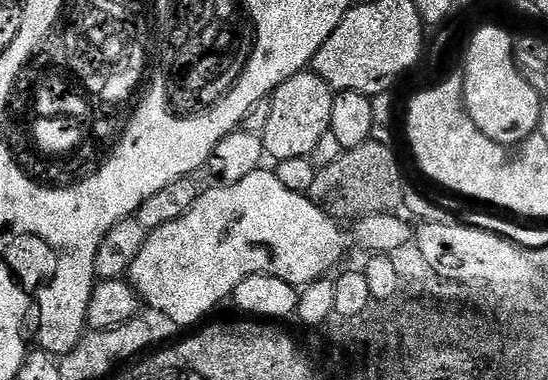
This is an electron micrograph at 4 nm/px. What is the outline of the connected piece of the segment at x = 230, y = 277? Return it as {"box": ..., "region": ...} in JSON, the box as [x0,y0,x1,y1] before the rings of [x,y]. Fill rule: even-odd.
{"box":[130,168,344,330],"region":[[[257,168],[241,181],[216,186],[220,188],[212,188],[209,192],[201,191],[185,216],[149,231],[130,273],[130,283],[147,307],[162,310],[162,314],[178,322],[180,329],[188,330],[199,325],[205,319],[203,316],[214,311],[223,300],[227,301],[238,282],[247,276],[266,272],[291,284],[305,286],[329,275],[328,271],[344,256],[341,225],[305,193],[286,190],[286,186],[278,182],[275,171],[268,169],[267,172],[266,168]]]}

